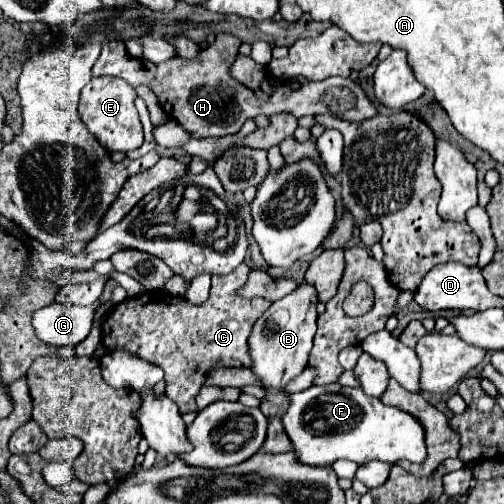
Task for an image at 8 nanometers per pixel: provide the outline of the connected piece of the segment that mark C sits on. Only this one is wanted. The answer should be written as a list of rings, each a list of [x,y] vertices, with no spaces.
[[[241,264],[233,274],[213,276],[211,294],[199,306],[185,298],[171,296],[165,290],[143,292],[123,300],[103,320],[103,346],[127,348],[149,362],[157,362],[164,371],[165,394],[179,406],[179,412],[197,412],[195,396],[211,368],[251,364],[247,354],[247,336],[251,324],[269,308],[269,302],[263,298],[245,300],[235,294],[245,284],[249,272],[251,266]]]

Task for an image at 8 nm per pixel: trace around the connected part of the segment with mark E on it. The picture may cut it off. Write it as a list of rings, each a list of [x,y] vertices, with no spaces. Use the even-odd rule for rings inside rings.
[[[101,76],[93,78],[81,92],[81,102],[79,102],[79,114],[81,120],[85,122],[87,130],[99,140],[103,148],[109,152],[129,152],[141,146],[143,142],[143,126],[139,122],[139,114],[135,110],[135,98],[137,92],[133,86],[127,82],[121,82],[117,76]]]

